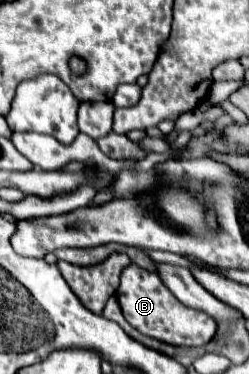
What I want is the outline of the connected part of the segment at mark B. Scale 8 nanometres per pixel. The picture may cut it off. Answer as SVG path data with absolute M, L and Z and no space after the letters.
M130 264L124 268L116 298L118 298L118 304L122 308L124 318L138 332L142 332L144 336L156 338L160 342L166 342L172 346L204 346L216 334L216 322L208 314L182 306L170 294L170 290L166 290L166 286L162 284L162 280L158 278L156 272L142 270L136 264Z

